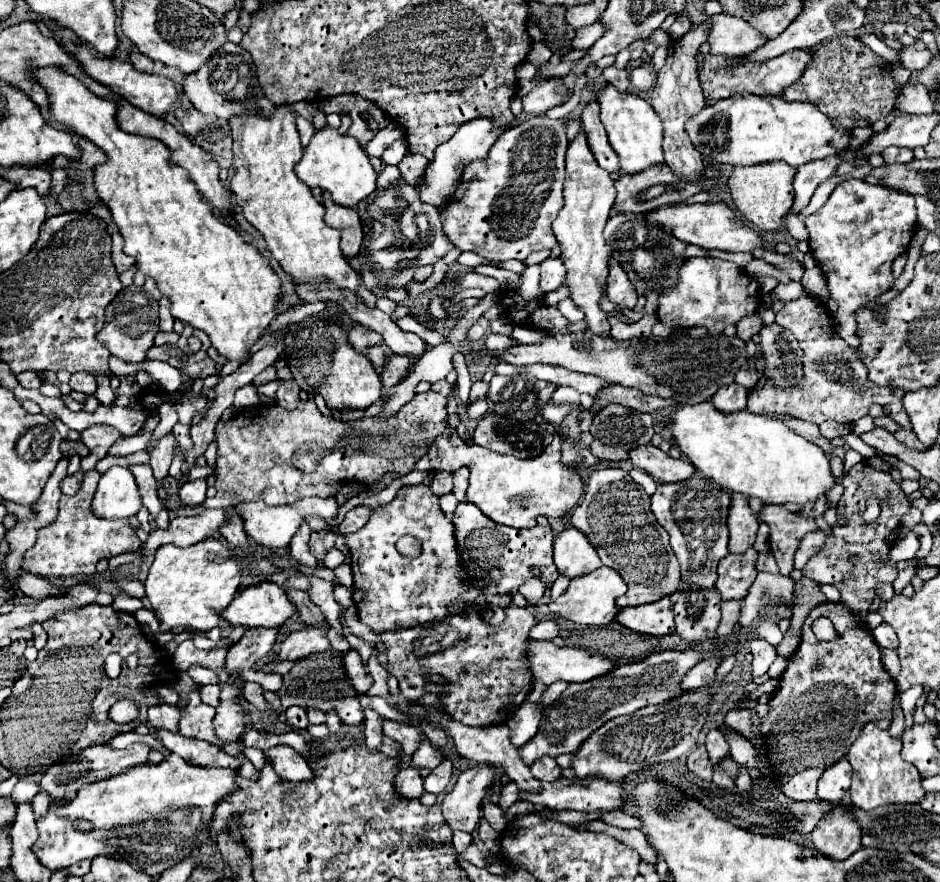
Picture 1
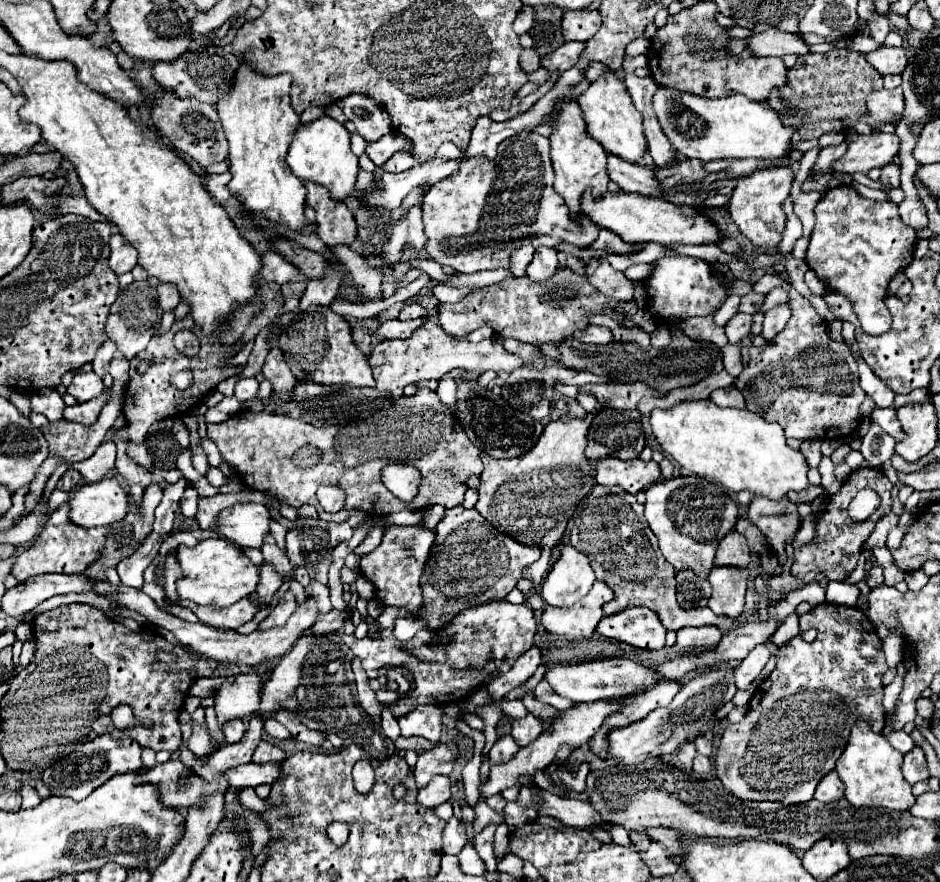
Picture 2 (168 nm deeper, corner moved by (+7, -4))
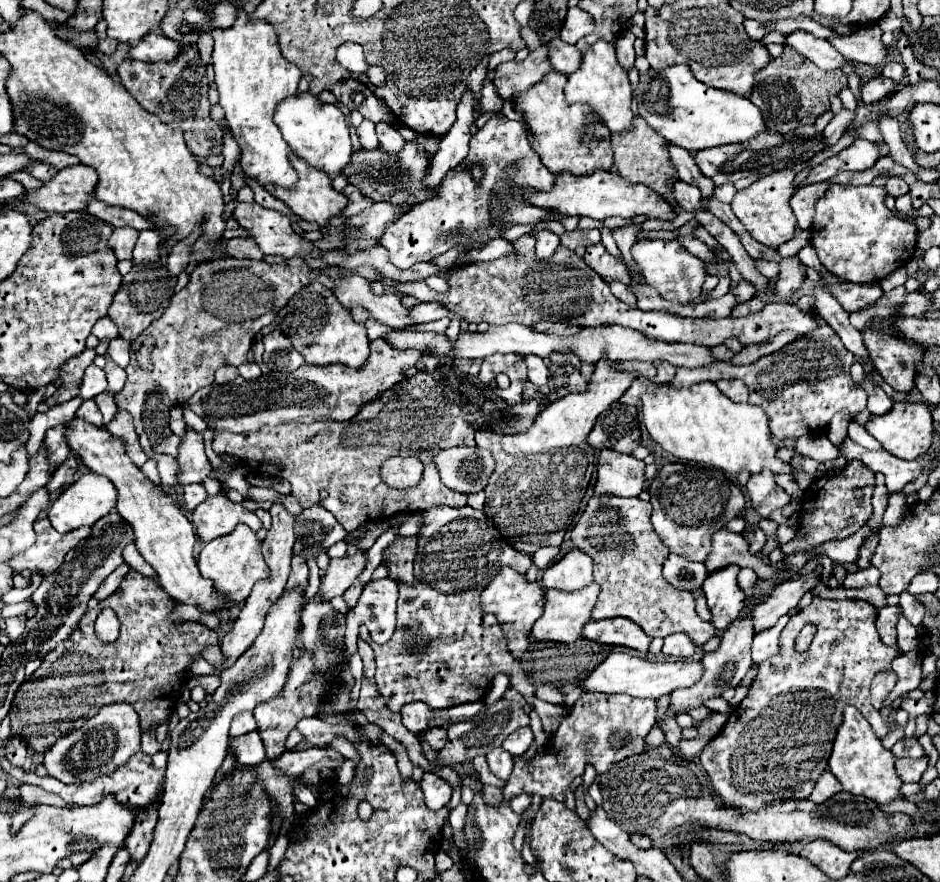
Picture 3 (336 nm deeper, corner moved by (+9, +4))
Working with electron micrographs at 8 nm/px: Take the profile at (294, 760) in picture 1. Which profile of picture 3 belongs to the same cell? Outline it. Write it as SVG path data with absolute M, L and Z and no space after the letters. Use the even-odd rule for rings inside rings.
M256 731L232 739L230 749L234 751L238 763L242 763L242 765L254 767L254 765L258 765L258 763L262 763L266 759L264 743L260 741L260 733L256 733Z

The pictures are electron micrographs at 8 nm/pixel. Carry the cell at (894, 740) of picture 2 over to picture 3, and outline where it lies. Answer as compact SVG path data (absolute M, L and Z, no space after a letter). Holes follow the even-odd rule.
M910 737L910 739L900 739L892 747L892 753L896 757L912 757L912 759L918 759L920 755L924 755L924 749L920 747L920 743L918 743L916 737Z

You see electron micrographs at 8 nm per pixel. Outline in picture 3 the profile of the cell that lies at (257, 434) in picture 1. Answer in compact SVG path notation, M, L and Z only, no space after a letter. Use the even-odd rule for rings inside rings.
M418 371L416 377L400 381L396 389L364 405L352 421L266 425L246 435L216 431L214 451L230 453L260 475L286 479L302 509L320 501L346 531L352 531L364 523L404 511L426 511L438 505L464 507L468 495L452 493L442 485L434 455L448 447L476 447L474 433L464 411L444 395L428 373ZM392 455L414 455L424 463L424 475L416 487L396 491L380 479L380 463ZM340 495L346 495L346 503L340 503Z

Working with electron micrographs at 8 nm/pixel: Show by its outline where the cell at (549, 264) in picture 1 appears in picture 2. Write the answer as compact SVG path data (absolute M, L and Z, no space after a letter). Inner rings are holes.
M538 247L532 263L526 269L526 273L528 273L530 281L544 281L544 279L550 279L556 273L556 267L558 267L556 249Z

